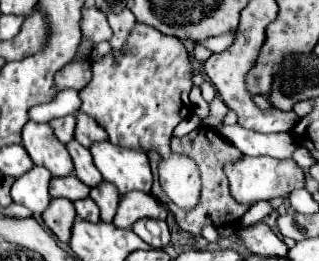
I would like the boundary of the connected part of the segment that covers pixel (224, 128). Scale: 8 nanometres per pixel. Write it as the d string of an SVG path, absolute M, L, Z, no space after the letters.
M221 125L217 127L217 131L235 147L239 147L243 155L271 155L277 159L291 159L293 151L297 149L297 143L291 133L263 135L247 131L241 125Z

